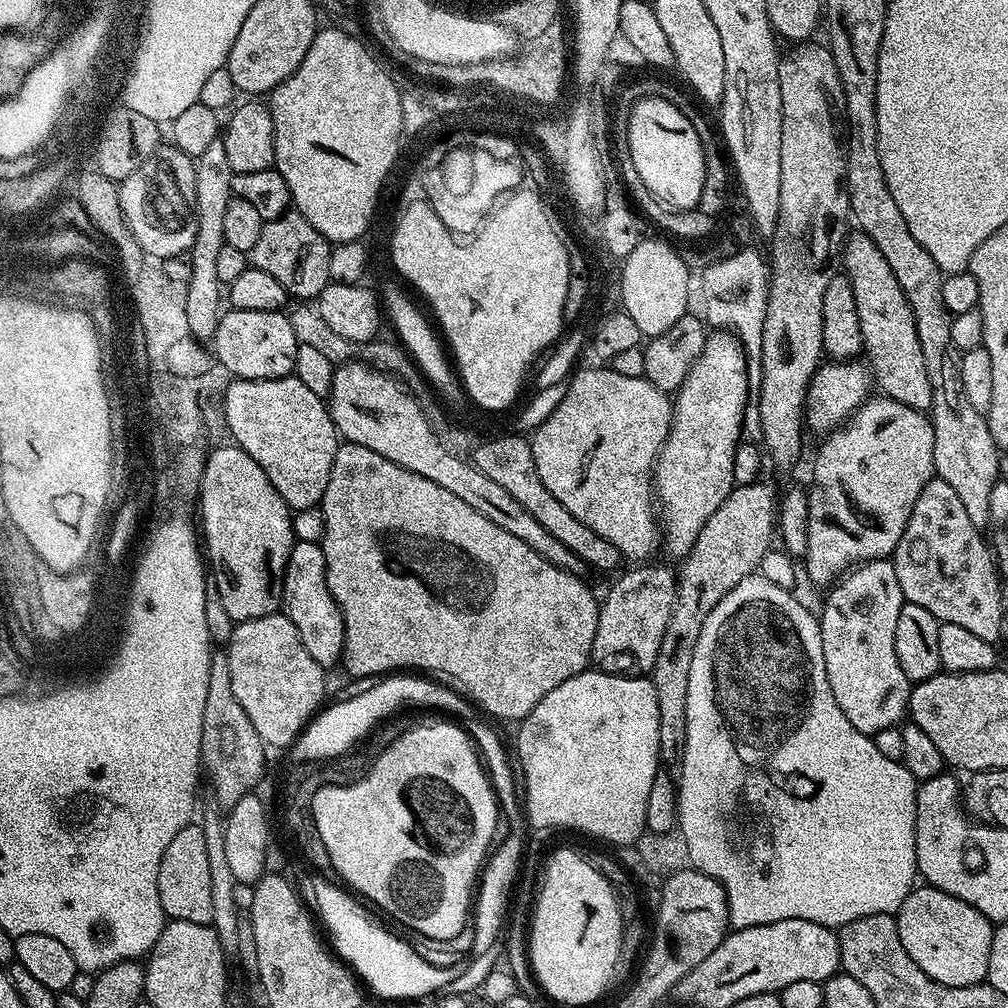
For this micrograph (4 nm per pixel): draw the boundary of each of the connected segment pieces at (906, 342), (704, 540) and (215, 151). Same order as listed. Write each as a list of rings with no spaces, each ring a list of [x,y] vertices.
[[[856,230],[844,241],[842,268],[854,290],[860,343],[863,355],[868,355],[866,363],[875,387],[883,395],[902,402],[902,406],[927,413],[932,407],[930,374],[926,374],[926,361],[922,359],[914,314],[902,286],[898,286],[898,278],[894,278],[894,270],[890,270],[890,262],[882,258],[882,250],[878,250],[878,246],[874,246],[864,232]]]
[[[759,480],[750,484],[735,485],[726,501],[710,516],[699,531],[694,546],[683,559],[684,567],[678,570],[676,596],[663,634],[662,645],[650,673],[655,694],[658,695],[658,744],[661,765],[672,778],[681,776],[686,746],[686,697],[690,682],[690,669],[694,648],[697,646],[705,619],[745,577],[753,575],[771,549],[776,534],[778,491],[775,486]]]
[[[216,137],[209,148],[195,159],[195,202],[198,218],[198,234],[189,251],[192,264],[191,278],[186,287],[186,312],[191,335],[199,341],[209,341],[216,332],[217,322],[222,312],[222,285],[217,276],[218,255],[225,240],[223,219],[226,206],[233,196],[233,170],[227,161],[226,146],[223,137]]]

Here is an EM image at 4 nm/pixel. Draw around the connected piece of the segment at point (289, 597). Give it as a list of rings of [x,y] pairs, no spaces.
[[[301,540],[293,543],[284,571],[282,608],[290,622],[294,622],[294,630],[298,630],[302,646],[306,646],[306,651],[310,653],[310,658],[314,658],[314,662],[326,670],[331,669],[331,664],[341,663],[344,655],[344,619],[326,582],[326,558],[320,544]]]

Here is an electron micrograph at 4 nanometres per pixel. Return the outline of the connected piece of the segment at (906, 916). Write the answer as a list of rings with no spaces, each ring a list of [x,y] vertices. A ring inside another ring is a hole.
[[[916,886],[895,917],[898,938],[902,938],[906,954],[910,954],[934,982],[957,988],[987,981],[994,924],[974,910],[974,906],[937,888]]]

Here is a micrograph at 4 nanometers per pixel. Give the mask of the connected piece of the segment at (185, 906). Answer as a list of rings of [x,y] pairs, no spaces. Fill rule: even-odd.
[[[199,823],[187,824],[178,834],[174,834],[170,846],[166,846],[166,854],[162,854],[162,862],[158,866],[158,898],[162,898],[162,910],[168,920],[181,920],[182,922],[194,922],[195,924],[211,925],[214,918],[214,905],[210,895],[210,858],[206,858],[206,834]]]

